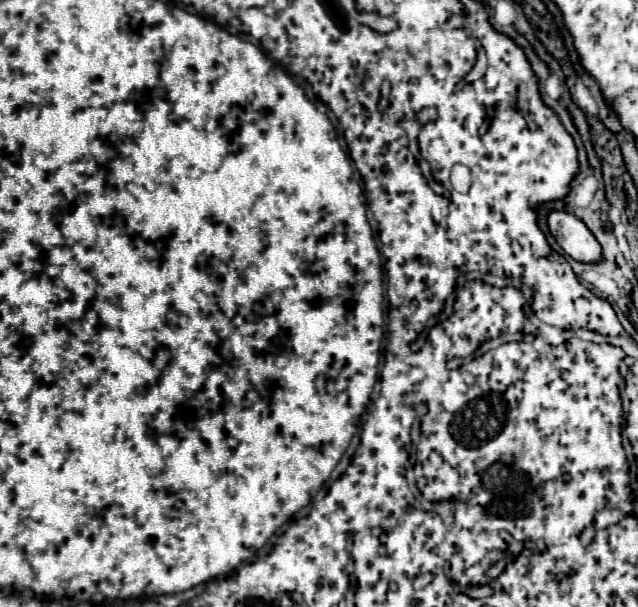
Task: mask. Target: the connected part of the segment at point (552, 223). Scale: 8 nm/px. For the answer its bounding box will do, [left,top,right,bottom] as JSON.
[548,211,602,263]

